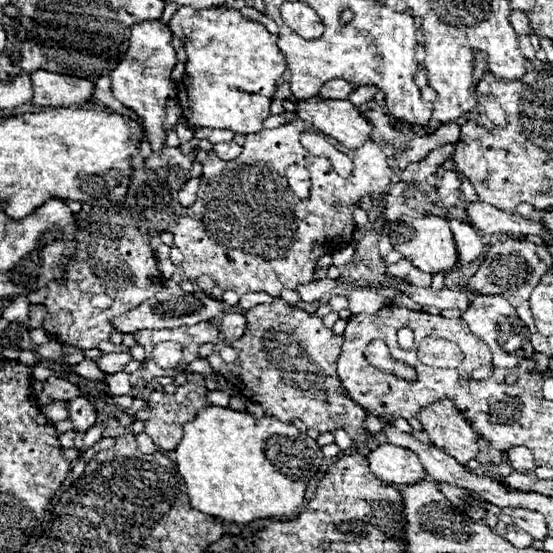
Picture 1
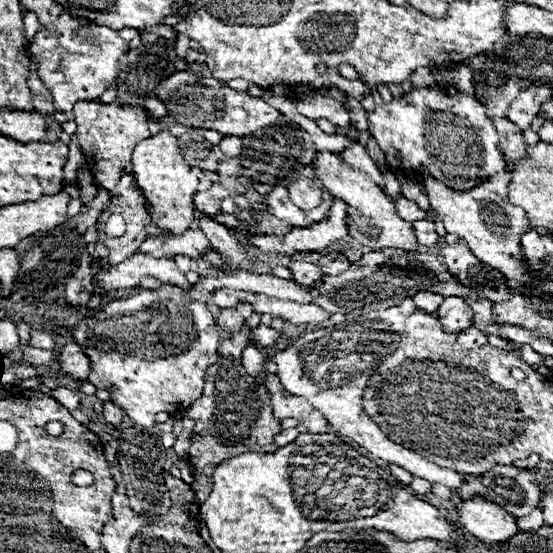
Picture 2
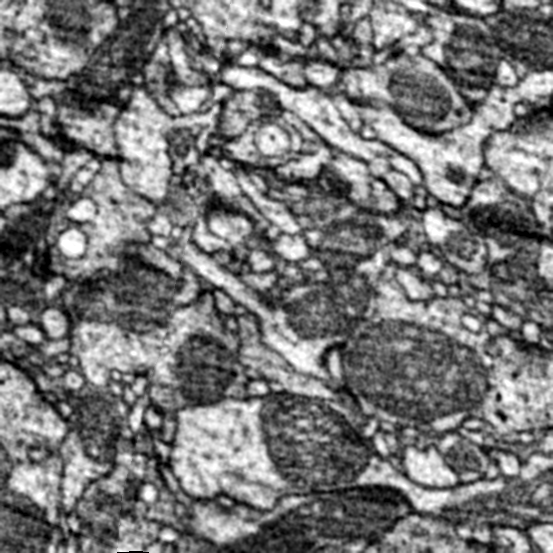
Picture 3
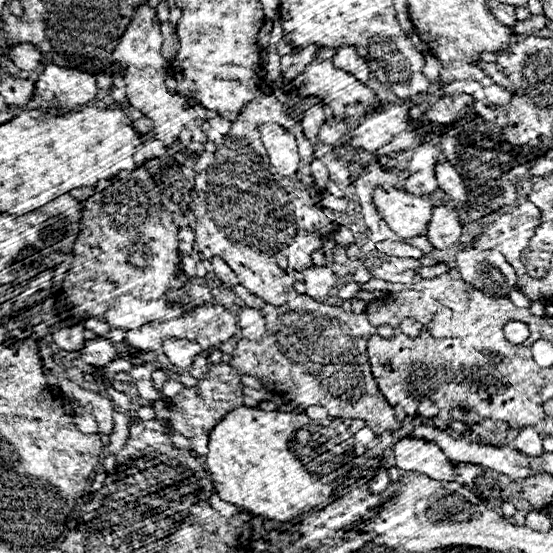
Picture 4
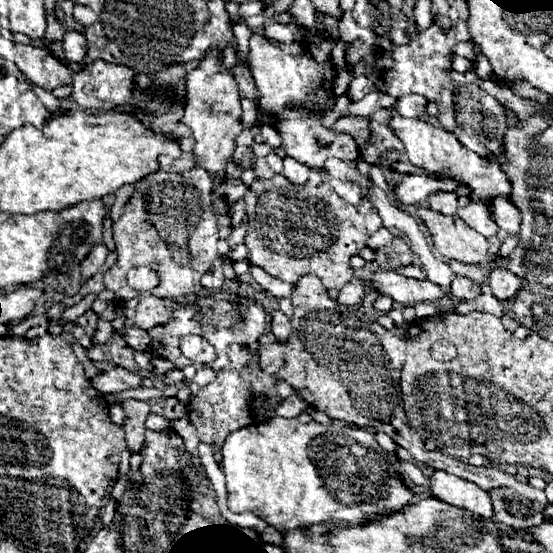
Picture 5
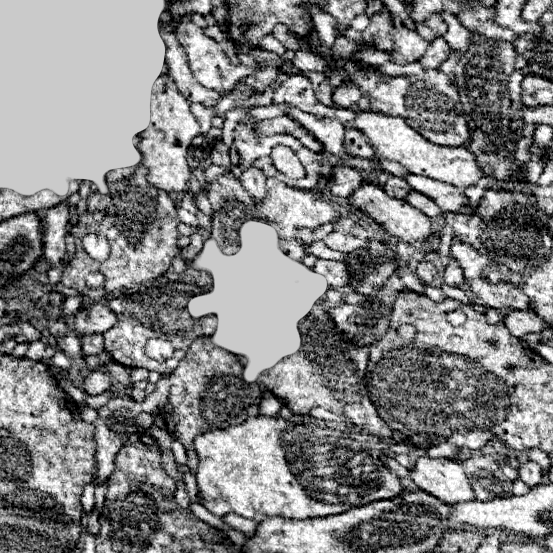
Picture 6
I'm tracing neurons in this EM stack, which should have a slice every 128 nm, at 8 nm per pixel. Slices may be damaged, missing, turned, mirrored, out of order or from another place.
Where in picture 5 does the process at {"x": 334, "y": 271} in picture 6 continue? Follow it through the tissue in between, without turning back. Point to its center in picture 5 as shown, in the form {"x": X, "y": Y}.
{"x": 403, "y": 291}

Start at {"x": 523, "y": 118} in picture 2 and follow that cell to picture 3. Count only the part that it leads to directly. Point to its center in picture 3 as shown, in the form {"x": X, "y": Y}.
{"x": 505, "y": 75}

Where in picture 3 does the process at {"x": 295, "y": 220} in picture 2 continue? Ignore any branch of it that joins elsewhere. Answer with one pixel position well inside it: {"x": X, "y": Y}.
{"x": 243, "y": 149}

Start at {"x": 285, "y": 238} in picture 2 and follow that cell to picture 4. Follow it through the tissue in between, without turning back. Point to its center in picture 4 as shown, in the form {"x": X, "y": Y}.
{"x": 378, "y": 129}

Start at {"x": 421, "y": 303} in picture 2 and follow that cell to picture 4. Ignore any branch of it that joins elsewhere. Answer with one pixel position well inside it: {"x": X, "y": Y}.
{"x": 399, "y": 249}

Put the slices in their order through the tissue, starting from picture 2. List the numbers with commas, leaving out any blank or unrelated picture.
2, 3, 6, 5, 4, 1

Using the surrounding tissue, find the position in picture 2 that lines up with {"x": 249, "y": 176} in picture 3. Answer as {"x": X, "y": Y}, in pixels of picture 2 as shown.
{"x": 275, "y": 222}

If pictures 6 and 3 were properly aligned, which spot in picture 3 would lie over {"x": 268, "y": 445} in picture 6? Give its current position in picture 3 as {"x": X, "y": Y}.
{"x": 247, "y": 421}

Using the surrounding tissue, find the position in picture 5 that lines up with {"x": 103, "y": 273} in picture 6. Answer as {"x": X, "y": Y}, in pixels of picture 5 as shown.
{"x": 142, "y": 269}

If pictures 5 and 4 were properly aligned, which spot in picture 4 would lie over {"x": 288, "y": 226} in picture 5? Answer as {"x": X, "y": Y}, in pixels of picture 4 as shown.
{"x": 239, "y": 213}

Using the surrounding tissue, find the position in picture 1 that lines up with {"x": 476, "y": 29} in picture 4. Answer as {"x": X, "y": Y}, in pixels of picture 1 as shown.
{"x": 482, "y": 65}

